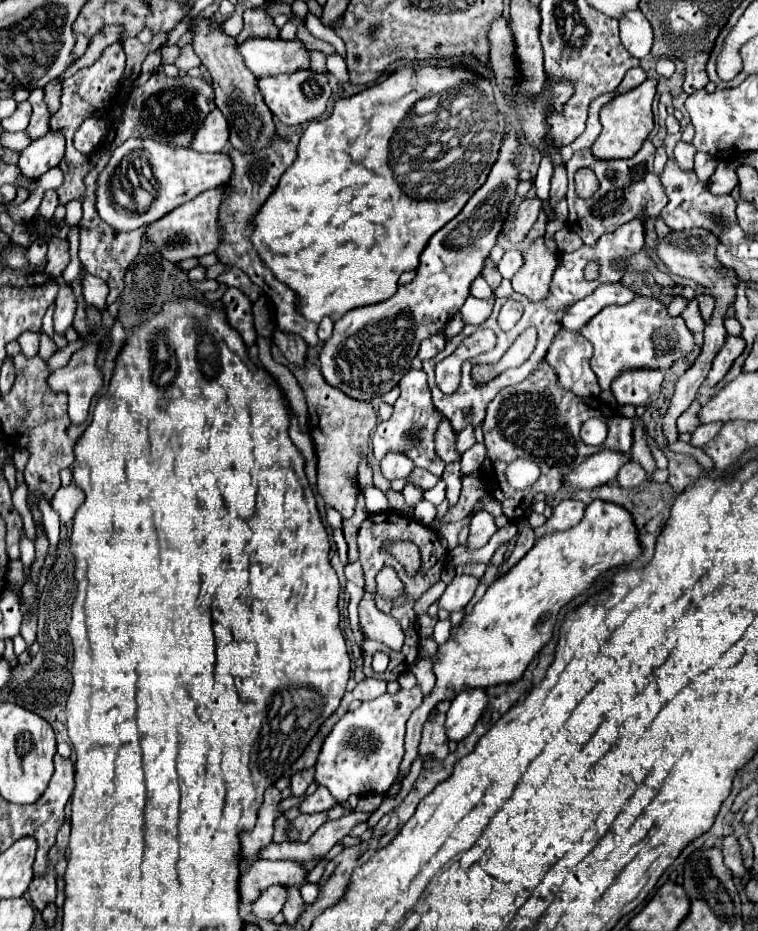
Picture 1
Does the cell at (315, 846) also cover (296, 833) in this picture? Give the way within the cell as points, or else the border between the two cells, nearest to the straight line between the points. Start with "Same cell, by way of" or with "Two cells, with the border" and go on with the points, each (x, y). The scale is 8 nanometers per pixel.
Two cells, with the border (290, 841), (307, 842), (325, 822), (342, 818), (353, 811)

